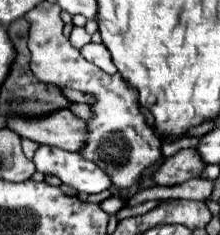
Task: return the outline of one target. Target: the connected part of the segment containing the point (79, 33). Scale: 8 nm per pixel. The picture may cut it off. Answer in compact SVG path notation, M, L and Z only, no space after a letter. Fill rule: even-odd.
M73 27L73 31L71 31L71 45L73 45L73 47L81 49L81 47L87 45L89 41L91 41L91 35L89 35L83 27Z

